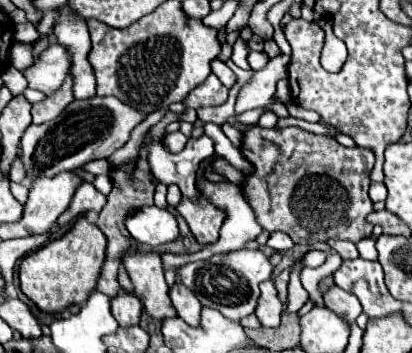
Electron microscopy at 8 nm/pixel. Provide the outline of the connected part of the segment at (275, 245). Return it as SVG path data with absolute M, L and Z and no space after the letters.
M277 231L277 233L271 233L267 245L269 245L271 249L275 249L275 251L289 251L289 249L293 247L293 241L291 241L291 237L287 237L285 233L279 233L279 231Z

